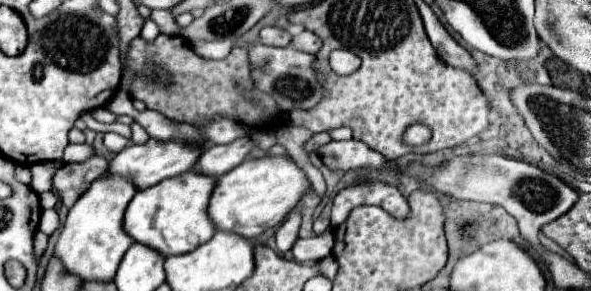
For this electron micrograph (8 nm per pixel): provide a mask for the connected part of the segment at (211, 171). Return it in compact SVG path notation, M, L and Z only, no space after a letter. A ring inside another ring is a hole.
M247 136L239 138L231 144L209 146L209 148L205 148L205 152L201 152L193 172L209 176L209 178L219 178L219 176L227 174L229 170L233 170L235 166L239 166L247 158L251 148L253 148L253 142Z

